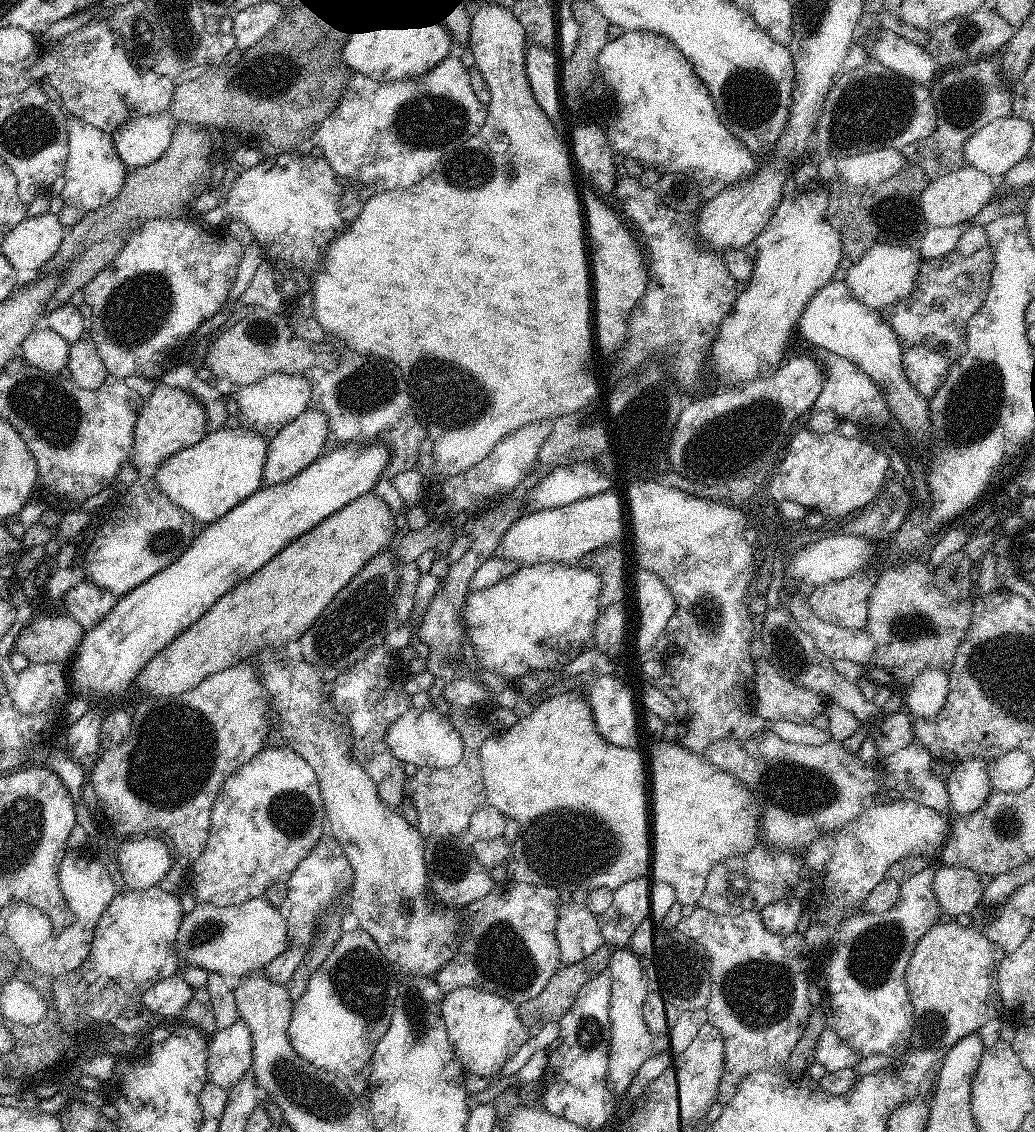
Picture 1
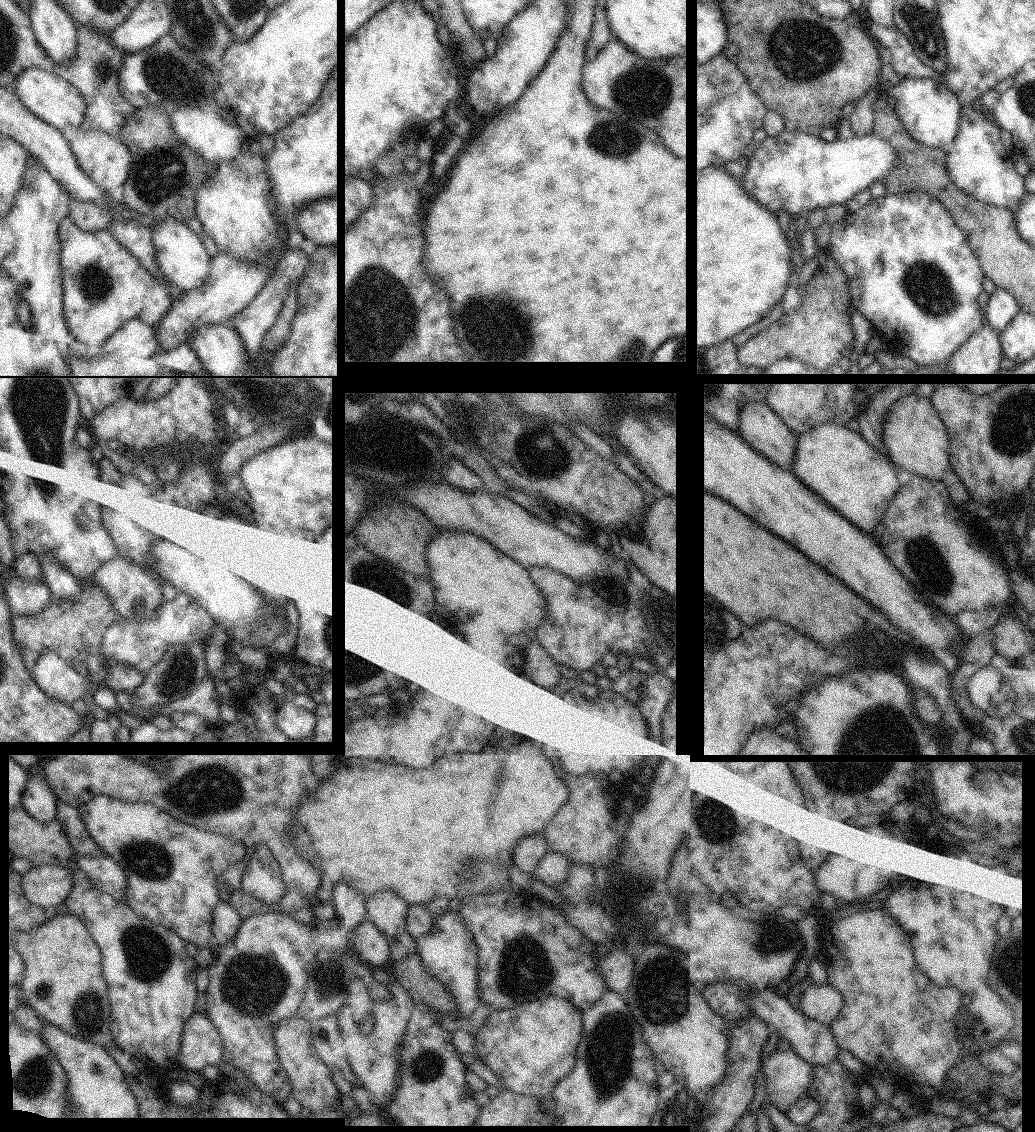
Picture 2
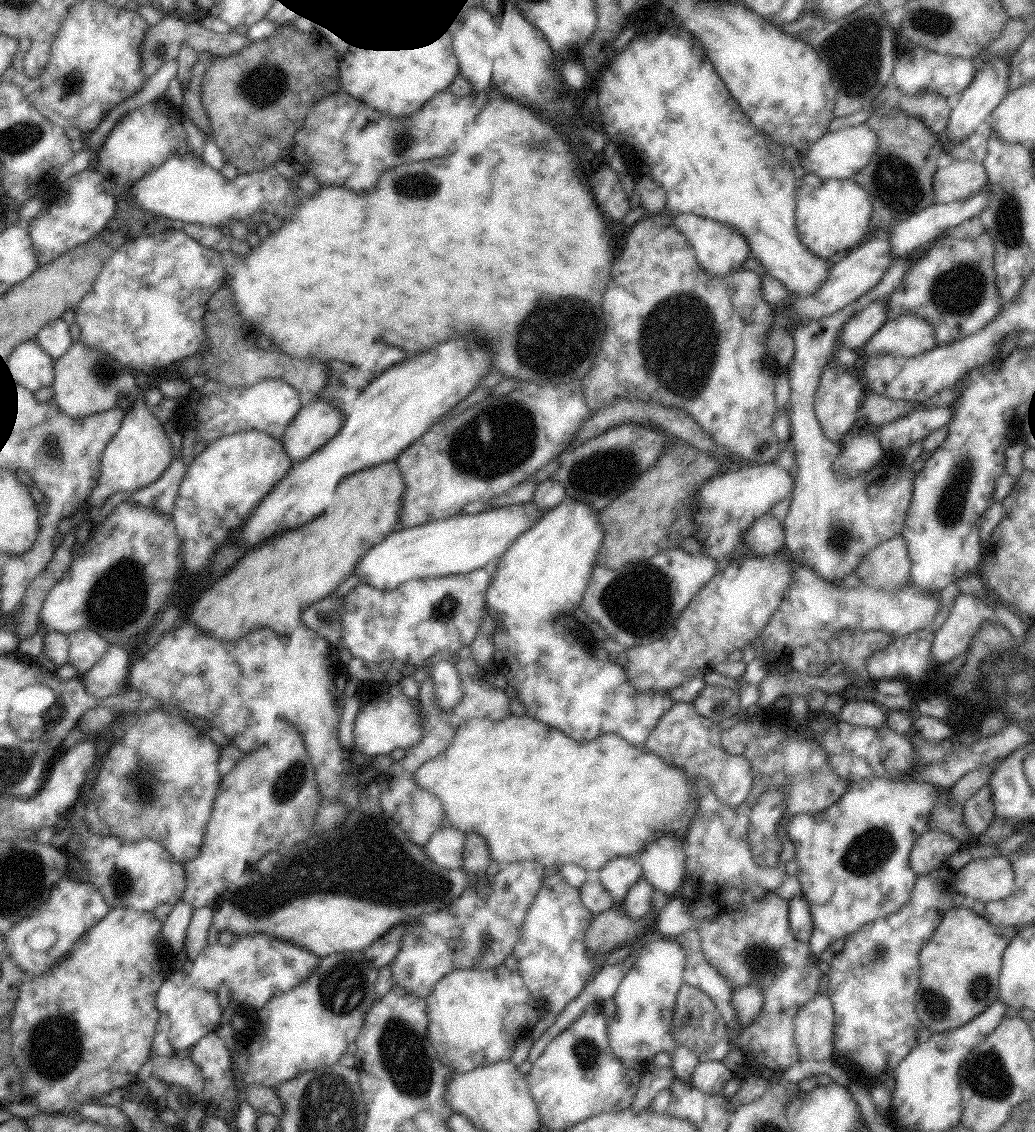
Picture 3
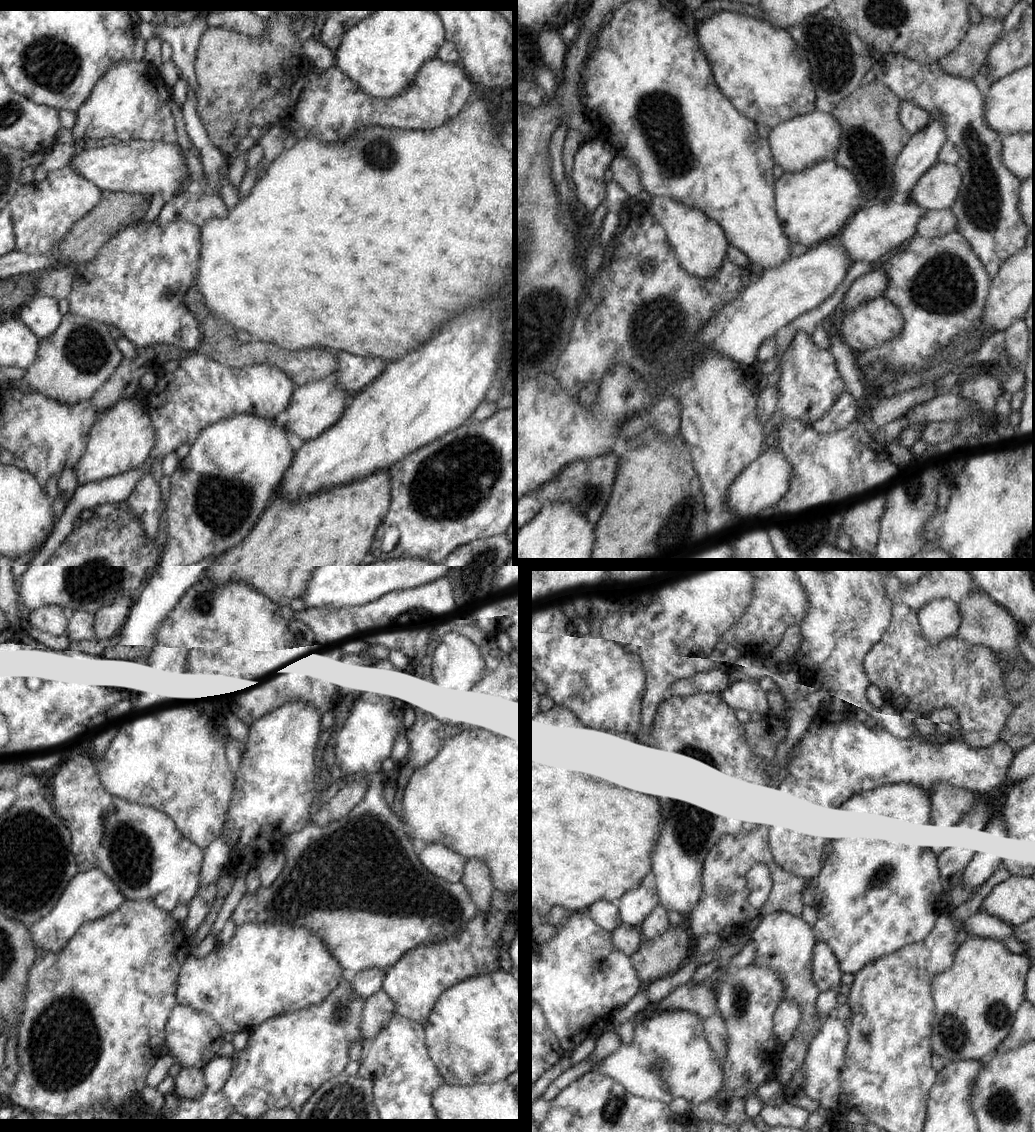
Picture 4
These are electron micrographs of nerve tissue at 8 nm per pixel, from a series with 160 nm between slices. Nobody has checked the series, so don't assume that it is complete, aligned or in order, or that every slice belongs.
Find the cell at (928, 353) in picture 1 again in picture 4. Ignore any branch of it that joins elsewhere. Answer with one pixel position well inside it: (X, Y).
(880, 322)

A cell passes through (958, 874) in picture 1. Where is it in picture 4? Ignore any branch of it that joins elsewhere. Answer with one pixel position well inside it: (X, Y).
(1015, 900)

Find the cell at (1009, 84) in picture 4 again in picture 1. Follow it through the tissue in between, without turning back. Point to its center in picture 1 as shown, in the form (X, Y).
(1005, 142)

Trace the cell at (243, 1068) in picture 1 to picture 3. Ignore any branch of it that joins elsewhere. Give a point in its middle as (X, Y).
(210, 1054)

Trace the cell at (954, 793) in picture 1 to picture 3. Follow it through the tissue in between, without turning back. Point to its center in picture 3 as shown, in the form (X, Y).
(978, 812)

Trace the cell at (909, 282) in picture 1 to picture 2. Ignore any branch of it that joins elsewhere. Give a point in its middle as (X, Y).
(180, 256)

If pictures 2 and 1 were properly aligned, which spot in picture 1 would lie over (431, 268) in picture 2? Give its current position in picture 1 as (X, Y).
(610, 306)

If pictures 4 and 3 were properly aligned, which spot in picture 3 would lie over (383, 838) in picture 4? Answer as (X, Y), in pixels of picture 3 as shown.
(375, 831)

